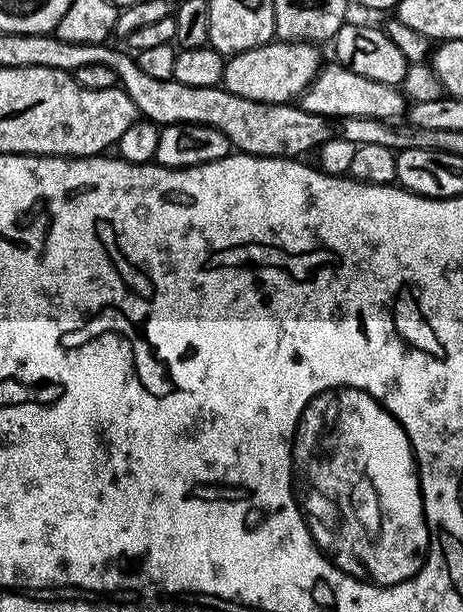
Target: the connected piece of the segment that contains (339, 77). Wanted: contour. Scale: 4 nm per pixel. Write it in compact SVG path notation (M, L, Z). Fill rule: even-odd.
M333 61L331 65L322 66L313 78L313 84L304 95L300 96L299 105L307 113L330 115L332 119L339 117L371 117L397 121L406 114L407 100L400 86L392 87L383 81L371 81L371 77L363 77L360 73L351 73L351 69L342 67Z

